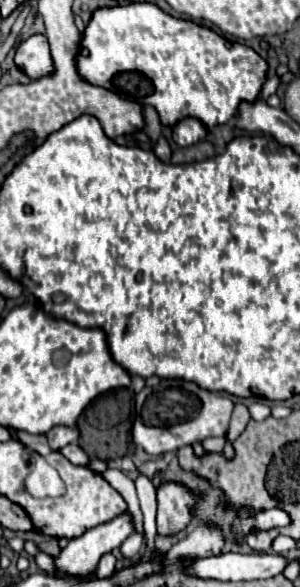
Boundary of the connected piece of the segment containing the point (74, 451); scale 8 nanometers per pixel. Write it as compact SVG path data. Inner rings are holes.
M68 444L68 446L60 448L60 452L62 452L72 464L78 464L78 466L86 466L86 464L88 464L88 454L86 454L78 444Z

